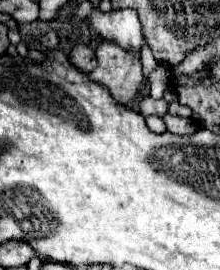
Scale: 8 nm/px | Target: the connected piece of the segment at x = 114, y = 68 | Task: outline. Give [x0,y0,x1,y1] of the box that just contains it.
[89,43,143,105]

